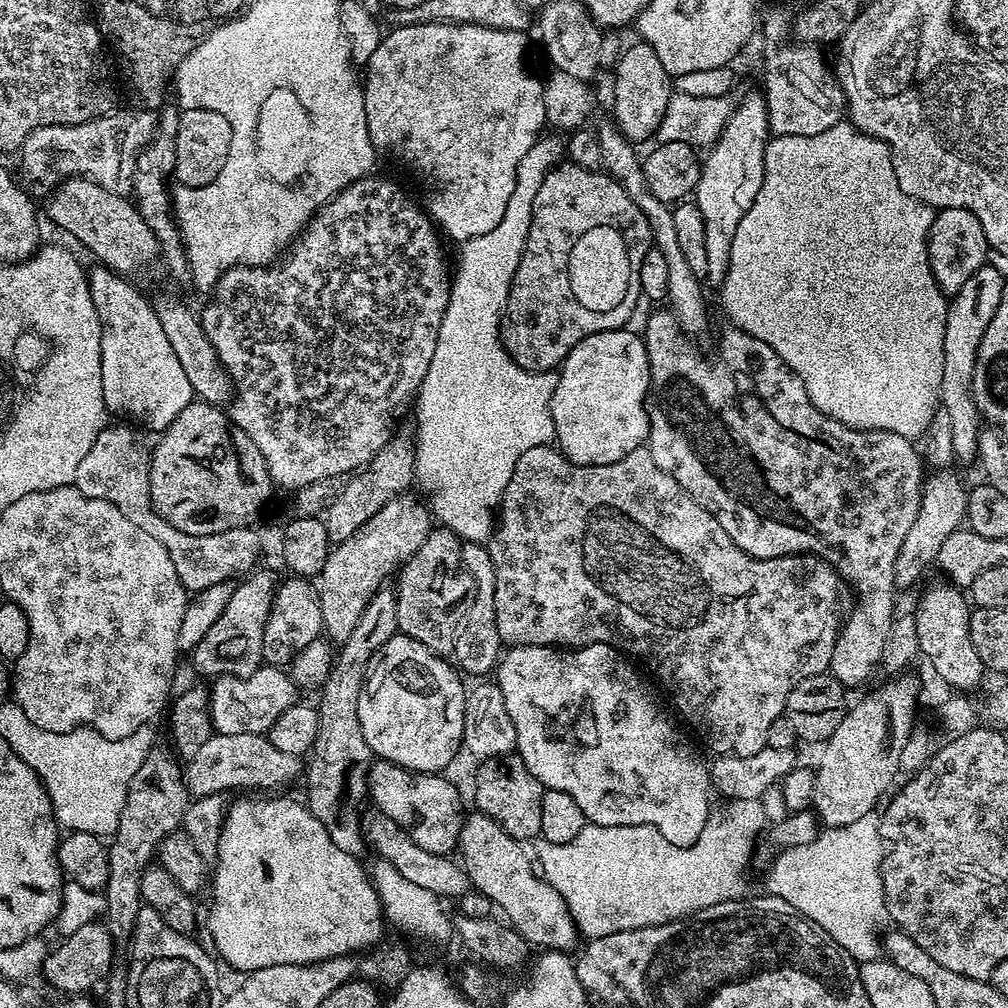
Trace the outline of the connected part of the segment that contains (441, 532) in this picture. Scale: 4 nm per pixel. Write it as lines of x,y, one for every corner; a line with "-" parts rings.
443,526
433,527
422,546
405,561
398,574
400,582
394,586
399,631
422,642
434,655
445,658
452,656
456,635
476,597
476,583
464,568
461,547
456,533

